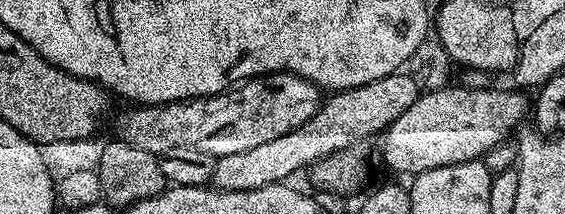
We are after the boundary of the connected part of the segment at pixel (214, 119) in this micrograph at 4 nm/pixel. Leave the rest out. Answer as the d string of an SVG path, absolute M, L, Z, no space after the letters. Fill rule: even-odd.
M274 73L268 79L250 79L225 90L224 93L212 93L209 97L193 97L190 101L172 101L169 105L146 105L129 107L126 113L117 117L116 140L131 143L131 147L143 147L143 151L163 154L171 147L196 147L207 151L212 157L235 155L235 151L251 151L251 147L260 147L279 135L303 127L311 115L315 115L323 104L322 90L313 81L294 73Z

